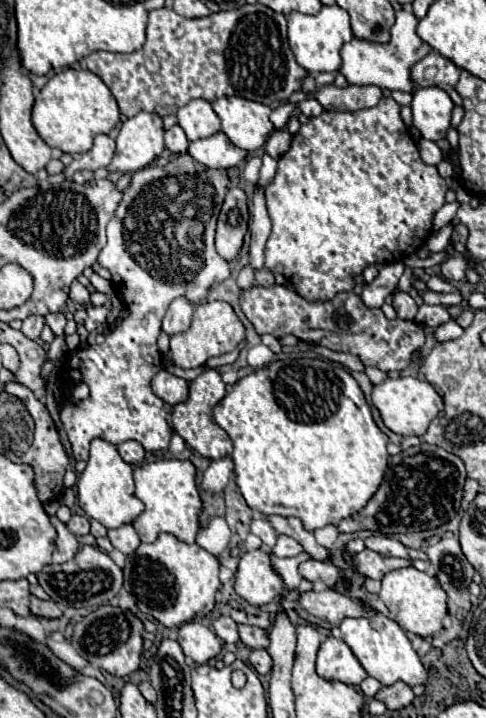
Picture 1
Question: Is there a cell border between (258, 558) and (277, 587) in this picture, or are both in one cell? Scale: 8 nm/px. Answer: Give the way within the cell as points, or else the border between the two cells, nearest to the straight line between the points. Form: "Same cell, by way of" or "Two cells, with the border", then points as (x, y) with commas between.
Same cell, by way of (263, 571)

